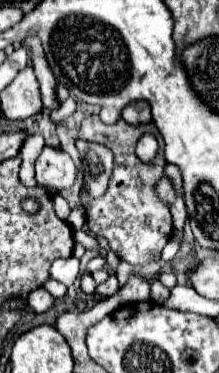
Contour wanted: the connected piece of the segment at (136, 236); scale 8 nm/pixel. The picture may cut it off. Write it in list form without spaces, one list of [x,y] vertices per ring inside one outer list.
[[[97,114],[87,116],[79,126],[81,140],[103,144],[111,148],[115,156],[115,168],[107,192],[99,198],[91,198],[85,190],[79,194],[81,202],[85,204],[87,226],[97,238],[107,240],[109,248],[119,256],[119,260],[125,260],[131,266],[143,266],[161,258],[161,250],[173,234],[169,206],[155,192],[155,184],[161,180],[161,156],[157,156],[151,164],[143,164],[135,154],[135,144],[145,132],[153,132],[153,124],[135,128],[123,118],[119,118],[115,124],[103,124]]]

